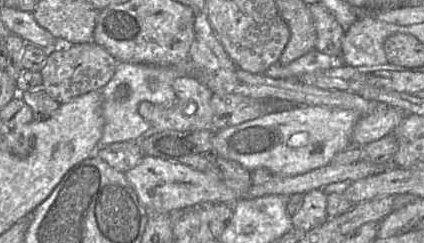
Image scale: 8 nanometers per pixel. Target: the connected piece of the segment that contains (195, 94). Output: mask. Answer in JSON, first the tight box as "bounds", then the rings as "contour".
{"bounds":[139,77,221,133],"contour":[[[179,77],[173,82],[176,100],[172,106],[154,105],[149,102],[141,102],[139,113],[146,119],[156,132],[166,130],[176,131],[198,131],[208,130],[214,133],[221,131],[213,123],[213,112],[211,109],[211,98],[214,93],[205,85],[194,78]]]}

